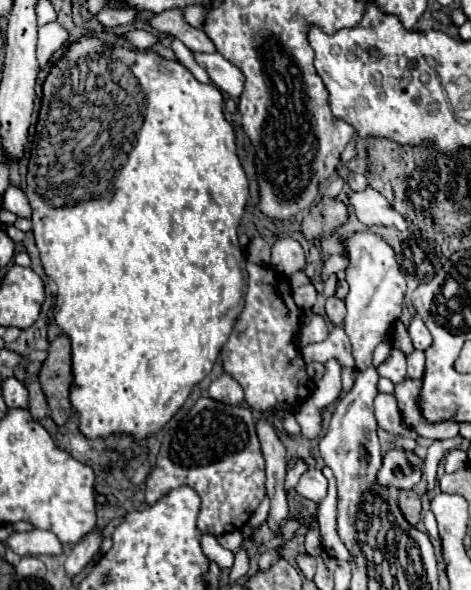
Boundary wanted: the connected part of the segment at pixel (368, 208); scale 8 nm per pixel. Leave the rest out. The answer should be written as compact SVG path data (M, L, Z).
M373 188L349 194L349 206L355 218L365 226L395 226L399 230L409 230L409 222L397 214L391 204Z

